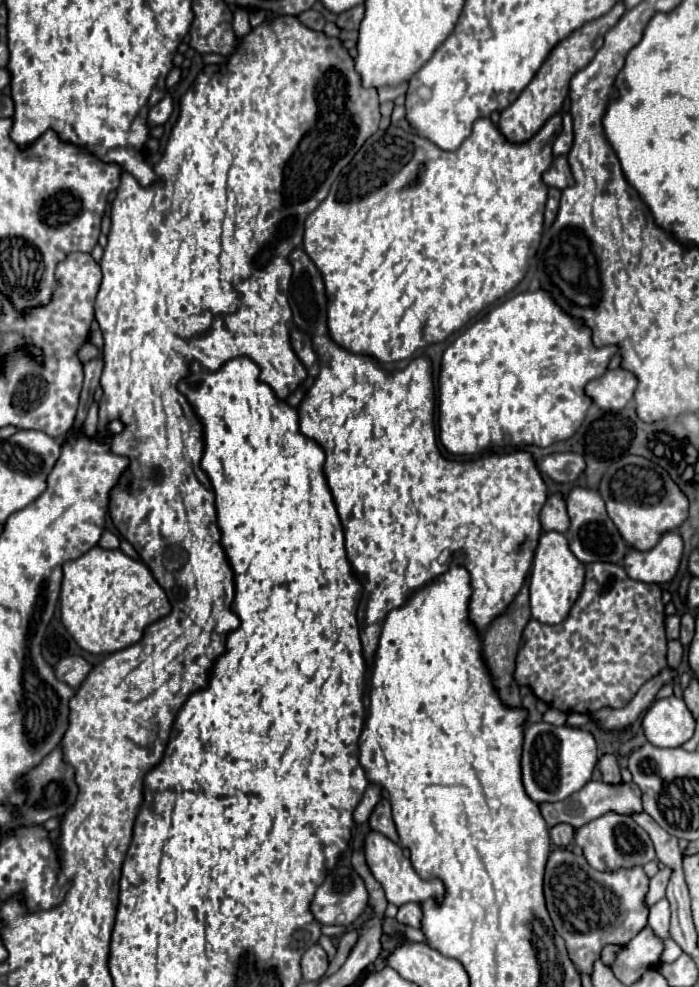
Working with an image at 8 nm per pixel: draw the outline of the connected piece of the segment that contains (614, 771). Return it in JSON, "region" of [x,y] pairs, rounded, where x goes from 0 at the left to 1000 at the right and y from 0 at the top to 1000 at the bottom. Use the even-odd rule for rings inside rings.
{"region":[[[871,763],[860,765],[857,771],[854,771],[854,777],[857,777],[866,793],[886,793],[888,791],[886,775],[883,775],[883,767],[880,765],[871,765]]]}

